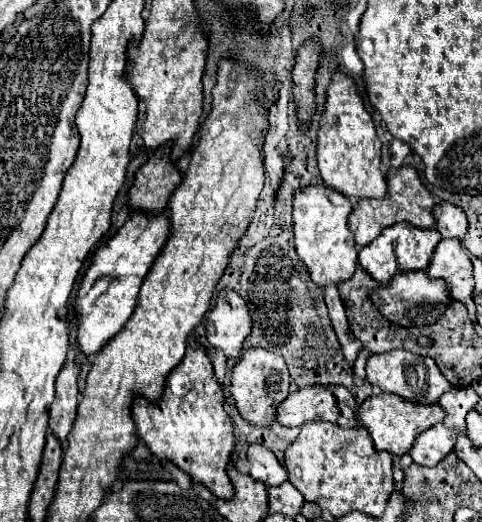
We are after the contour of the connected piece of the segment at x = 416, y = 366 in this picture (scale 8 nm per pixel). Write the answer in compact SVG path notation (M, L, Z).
M389 350L383 354L373 354L367 360L367 380L371 386L379 388L381 392L397 394L403 400L411 400L415 404L433 404L439 400L441 394L453 390L453 384L445 380L445 376L439 372L437 364L429 356L417 356L407 350Z

